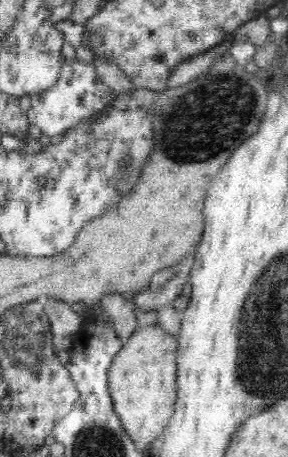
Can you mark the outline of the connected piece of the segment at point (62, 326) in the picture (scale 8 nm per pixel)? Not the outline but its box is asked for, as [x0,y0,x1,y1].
[46,299,82,337]

